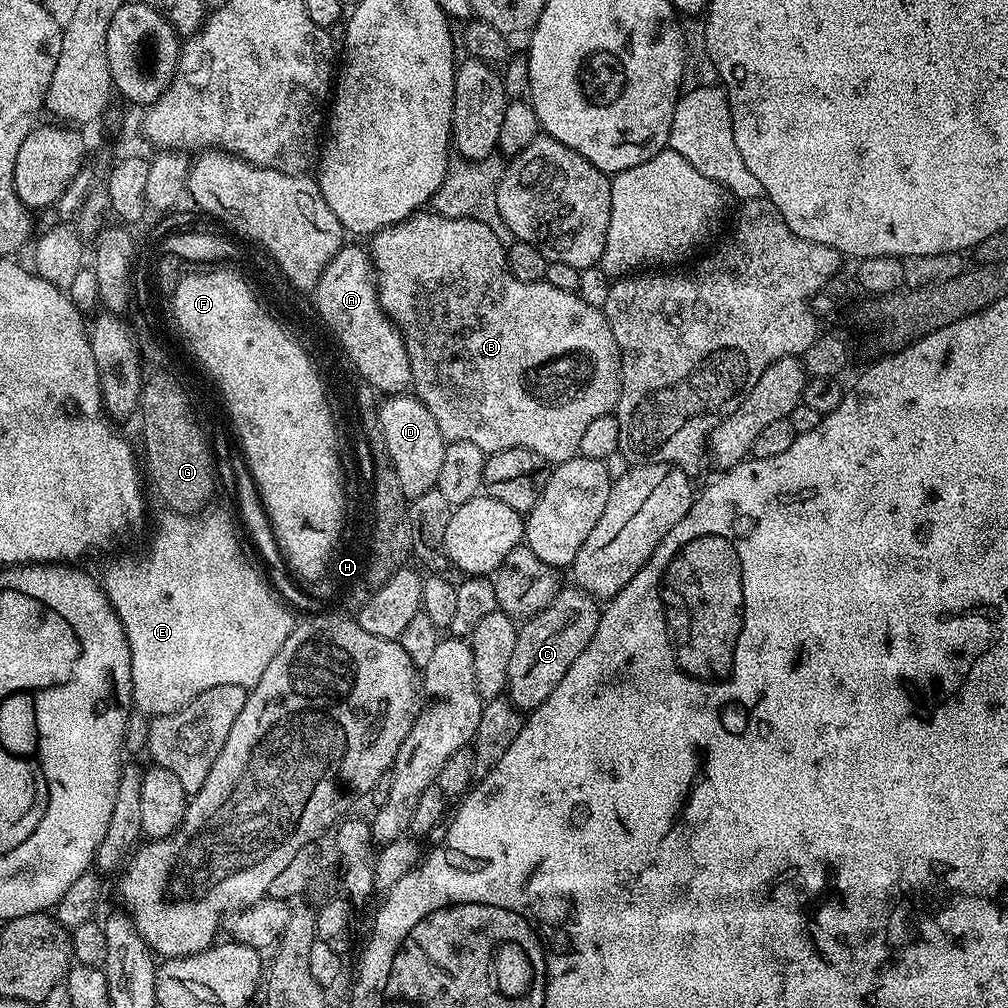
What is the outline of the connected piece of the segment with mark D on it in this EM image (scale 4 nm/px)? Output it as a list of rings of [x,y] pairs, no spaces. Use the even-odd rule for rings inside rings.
[[[392,394],[380,408],[380,424],[384,427],[382,439],[390,450],[392,471],[398,474],[398,486],[409,501],[429,492],[438,482],[442,454],[446,443],[444,435],[434,422],[434,414],[412,394]]]

